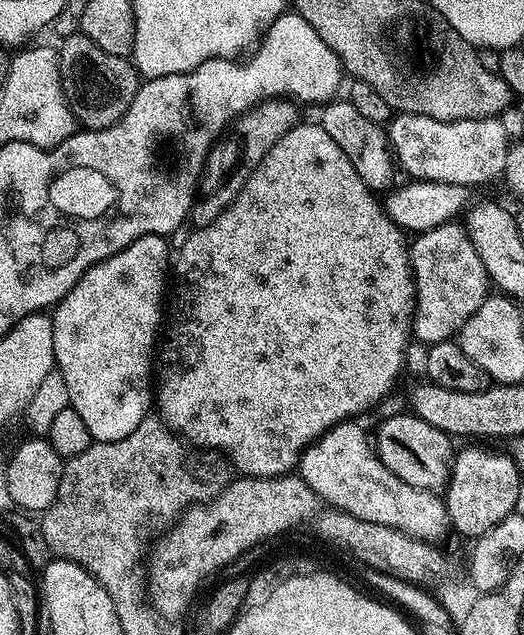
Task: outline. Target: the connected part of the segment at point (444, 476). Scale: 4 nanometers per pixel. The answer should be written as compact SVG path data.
M415 414L393 415L385 419L375 431L377 456L399 477L399 481L407 481L407 485L415 485L415 489L444 492L449 485L449 473L453 469L455 458L454 440L445 435L435 425L427 425Z

